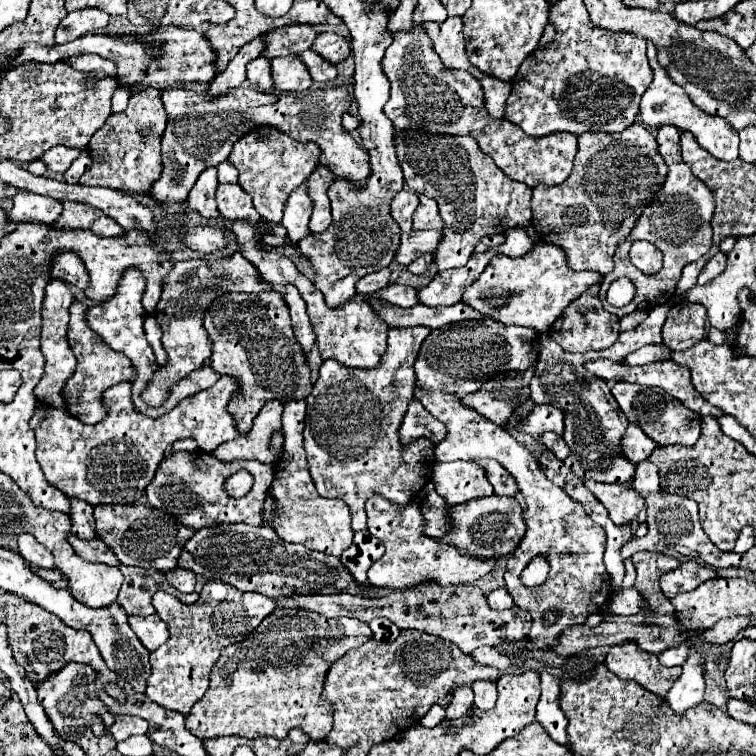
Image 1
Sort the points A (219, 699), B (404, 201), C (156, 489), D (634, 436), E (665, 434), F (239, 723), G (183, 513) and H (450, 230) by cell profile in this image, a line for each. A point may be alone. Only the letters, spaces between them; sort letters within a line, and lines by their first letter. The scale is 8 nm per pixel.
A F
B
C G
D
E
H

